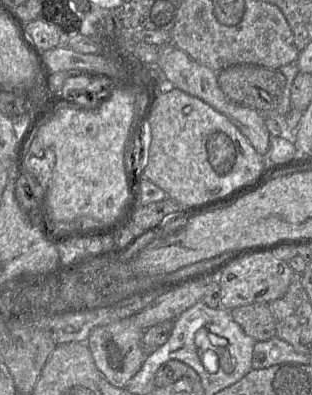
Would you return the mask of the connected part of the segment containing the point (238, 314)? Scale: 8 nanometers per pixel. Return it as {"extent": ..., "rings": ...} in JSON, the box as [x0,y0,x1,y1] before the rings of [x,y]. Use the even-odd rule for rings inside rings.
{"extent":[230,303,276,341],"rings":[[[269,303],[239,306],[230,313],[244,332],[256,341],[266,341],[276,336],[274,316]]]}

